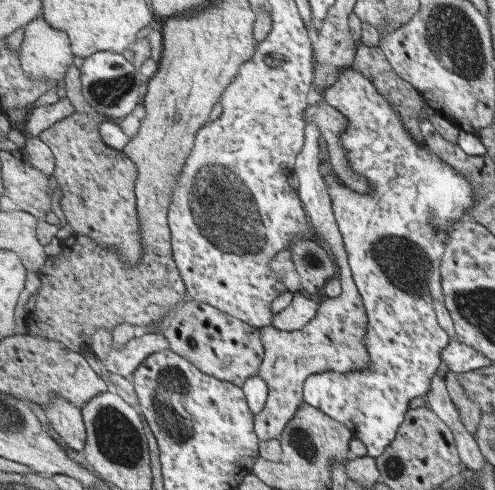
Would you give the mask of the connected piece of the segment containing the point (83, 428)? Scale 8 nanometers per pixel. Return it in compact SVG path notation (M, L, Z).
M54 396L52 402L43 404L45 414L52 428L65 440L68 446L78 452L88 444L88 428L82 409L62 396Z

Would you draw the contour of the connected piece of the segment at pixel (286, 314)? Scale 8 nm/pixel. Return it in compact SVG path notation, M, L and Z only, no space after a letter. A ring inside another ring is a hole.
M300 292L293 293L290 304L273 315L271 326L280 328L282 331L301 330L317 317L319 309L319 303L305 298Z

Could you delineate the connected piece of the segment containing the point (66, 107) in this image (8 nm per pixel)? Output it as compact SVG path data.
M68 97L59 99L53 105L37 107L27 116L25 129L21 133L24 136L40 137L42 132L76 112Z

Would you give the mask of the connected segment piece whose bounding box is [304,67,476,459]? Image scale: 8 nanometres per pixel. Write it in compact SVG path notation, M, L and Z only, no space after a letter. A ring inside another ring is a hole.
M345 68L339 72L339 78L337 82L333 83L333 86L329 86L322 90L324 95L324 102L333 106L336 110L339 110L347 119L347 126L341 135L341 142L345 149L345 158L347 164L351 167L351 170L357 176L363 176L365 181L371 185L371 190L366 193L358 193L357 191L349 190L345 188L343 180L337 176L337 174L329 174L326 176L326 183L328 184L329 192L332 195L332 203L336 213L336 221L338 222L340 231L344 236L344 243L346 246L346 254L348 255L348 265L352 270L353 280L356 283L358 290L360 291L362 302L364 303L367 318L366 336L364 336L364 342L366 349L370 356L370 364L368 368L362 368L362 370L354 370L353 372L322 372L321 374L312 374L306 380L304 388L304 400L307 401L311 406L317 407L319 410L325 411L329 416L342 422L350 431L353 432L353 437L360 440L366 448L366 455L373 457L374 459L379 456L387 446L394 440L395 434L405 420L406 413L408 412L409 401L415 396L421 396L428 392L429 378L433 376L433 372L437 370L437 364L439 364L439 352L441 352L445 345L448 344L447 333L439 327L437 320L435 320L434 308L432 302L434 300L442 300L441 290L441 275L439 274L440 258L443 254L444 242L446 241L446 230L450 228L452 222L457 222L464 218L468 218L468 210L474 206L476 198L474 197L474 190L471 190L471 184L467 182L467 178L463 178L461 174L457 174L449 163L442 161L435 153L432 153L425 144L419 145L411 136L407 133L407 130L403 128L397 112L393 110L393 106L385 100L385 97L379 94L376 87L370 79L365 78L363 75L351 68Z

